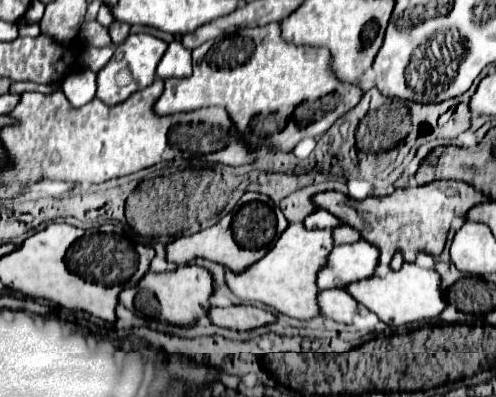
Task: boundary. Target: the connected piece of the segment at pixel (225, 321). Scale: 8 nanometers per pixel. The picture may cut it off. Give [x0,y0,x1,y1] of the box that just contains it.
[209,305,275,331]

